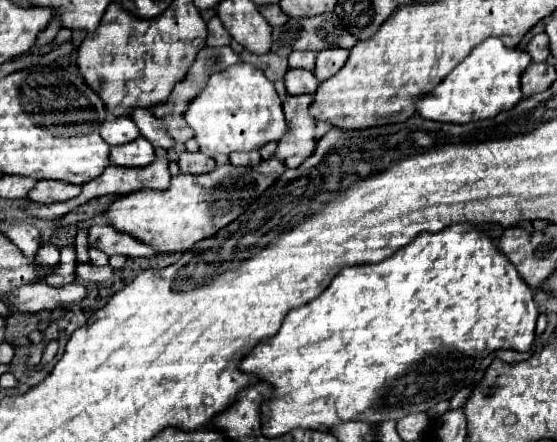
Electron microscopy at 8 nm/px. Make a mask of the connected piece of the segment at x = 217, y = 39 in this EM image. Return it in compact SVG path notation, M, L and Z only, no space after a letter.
M213 17L213 19L207 23L207 29L209 29L209 35L207 35L207 45L211 45L211 47L229 45L231 35L227 33L227 29L223 27L223 23L221 23L217 17Z

